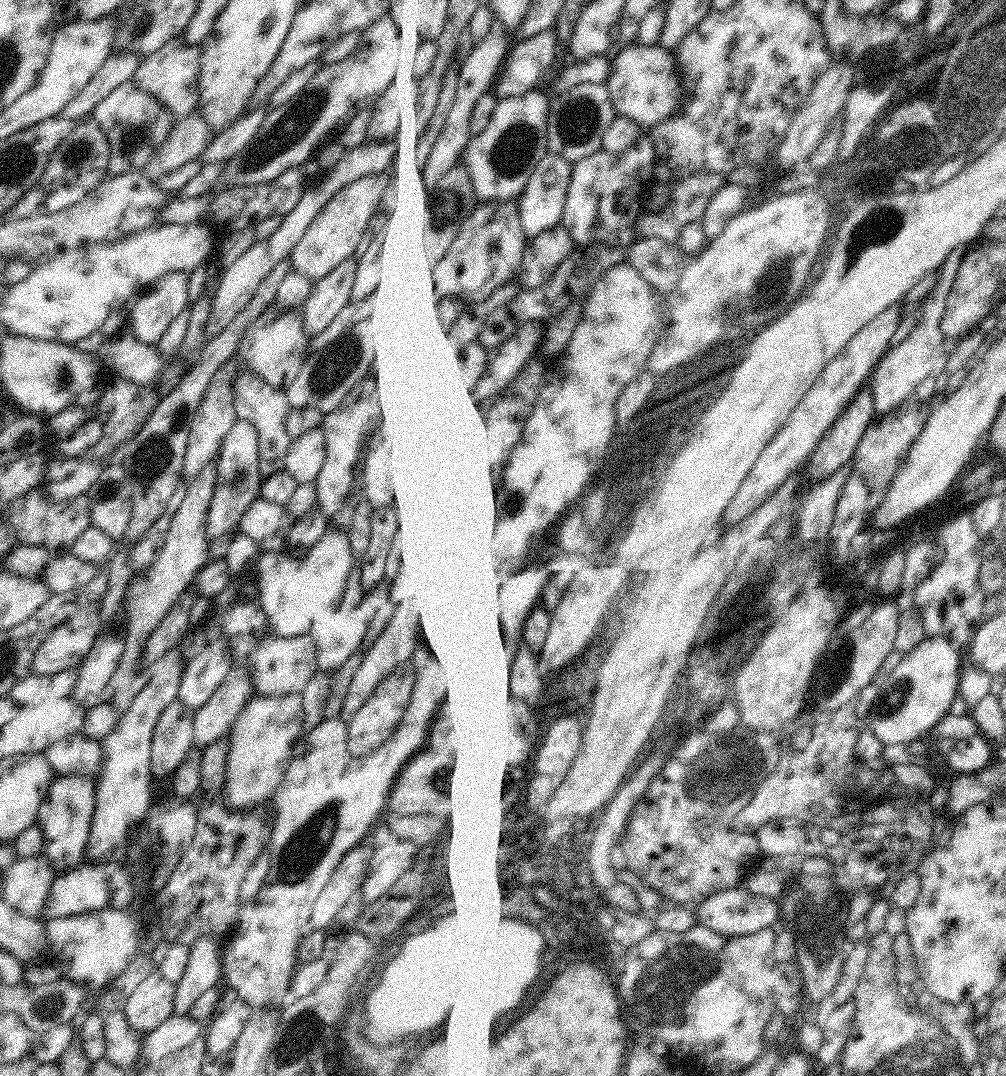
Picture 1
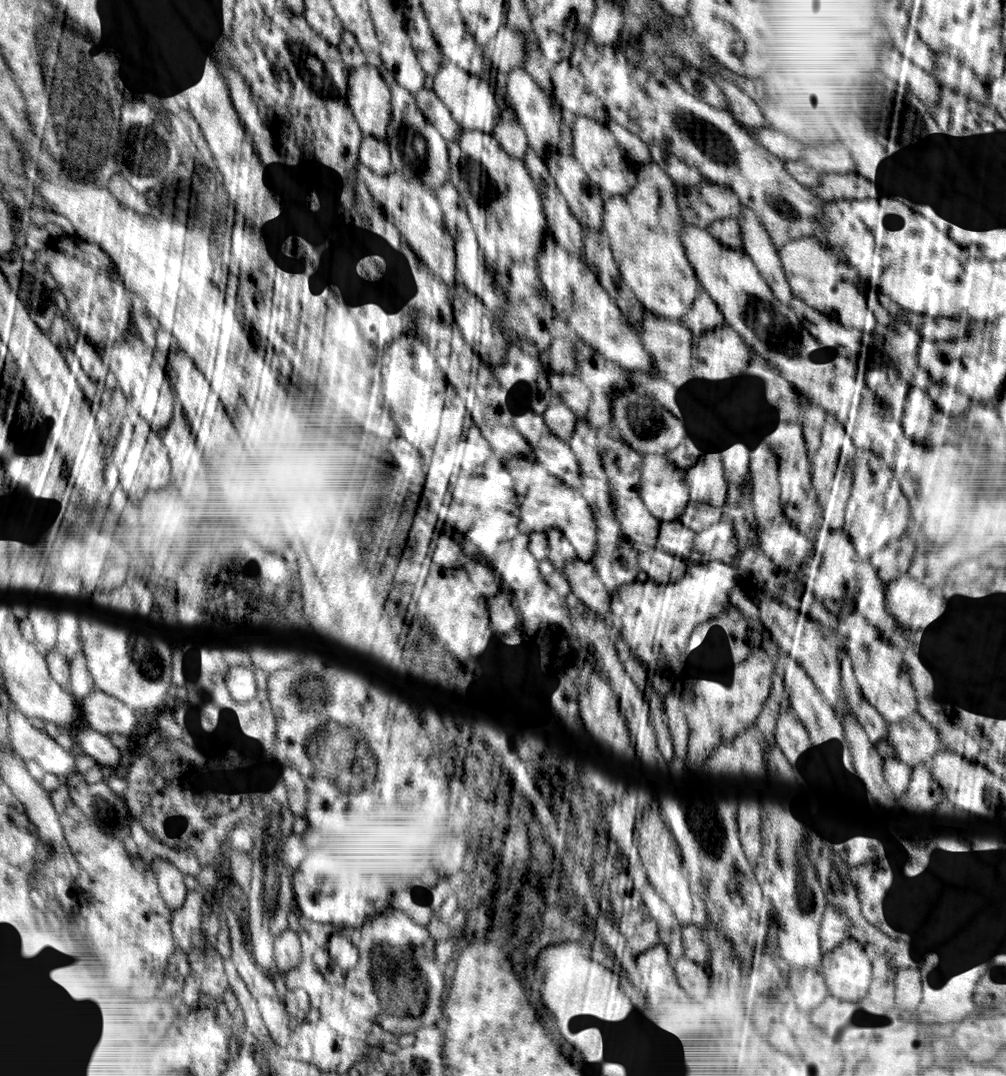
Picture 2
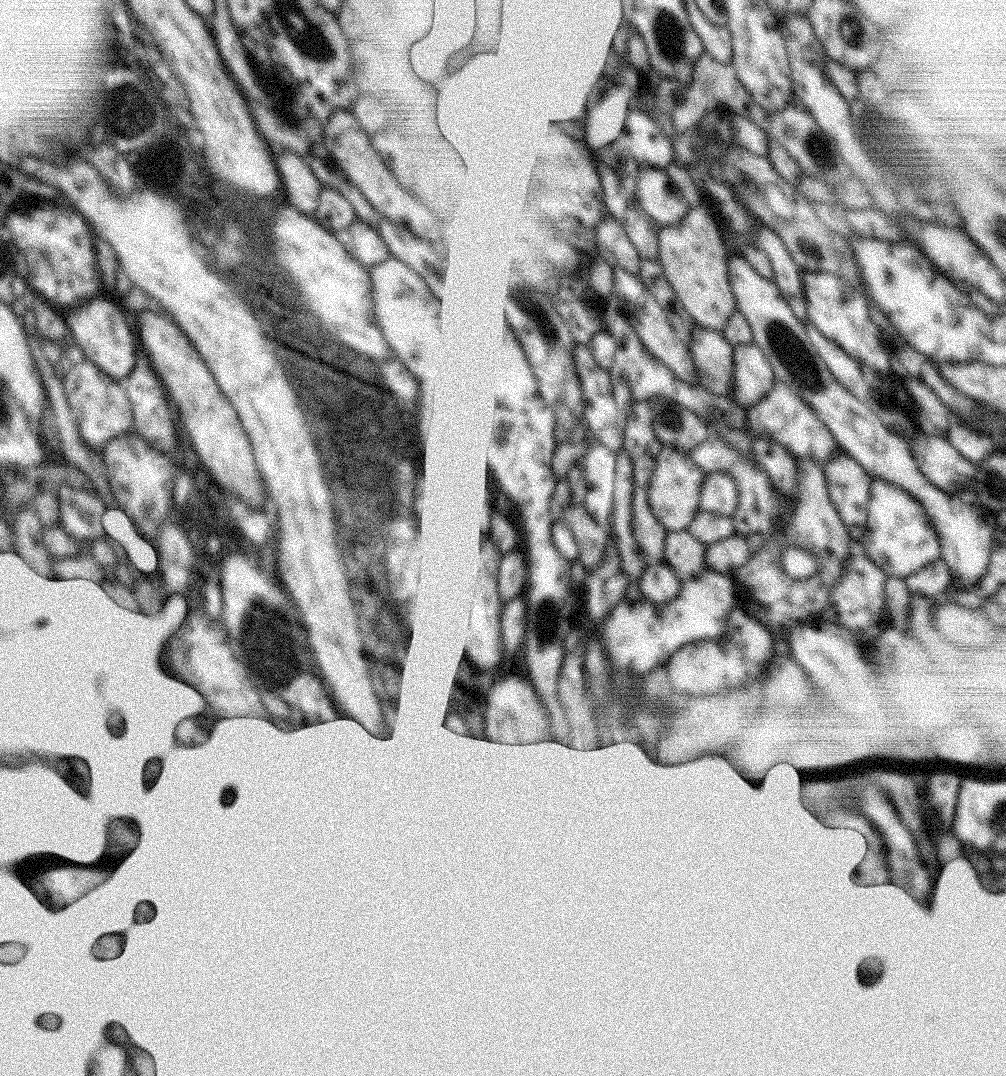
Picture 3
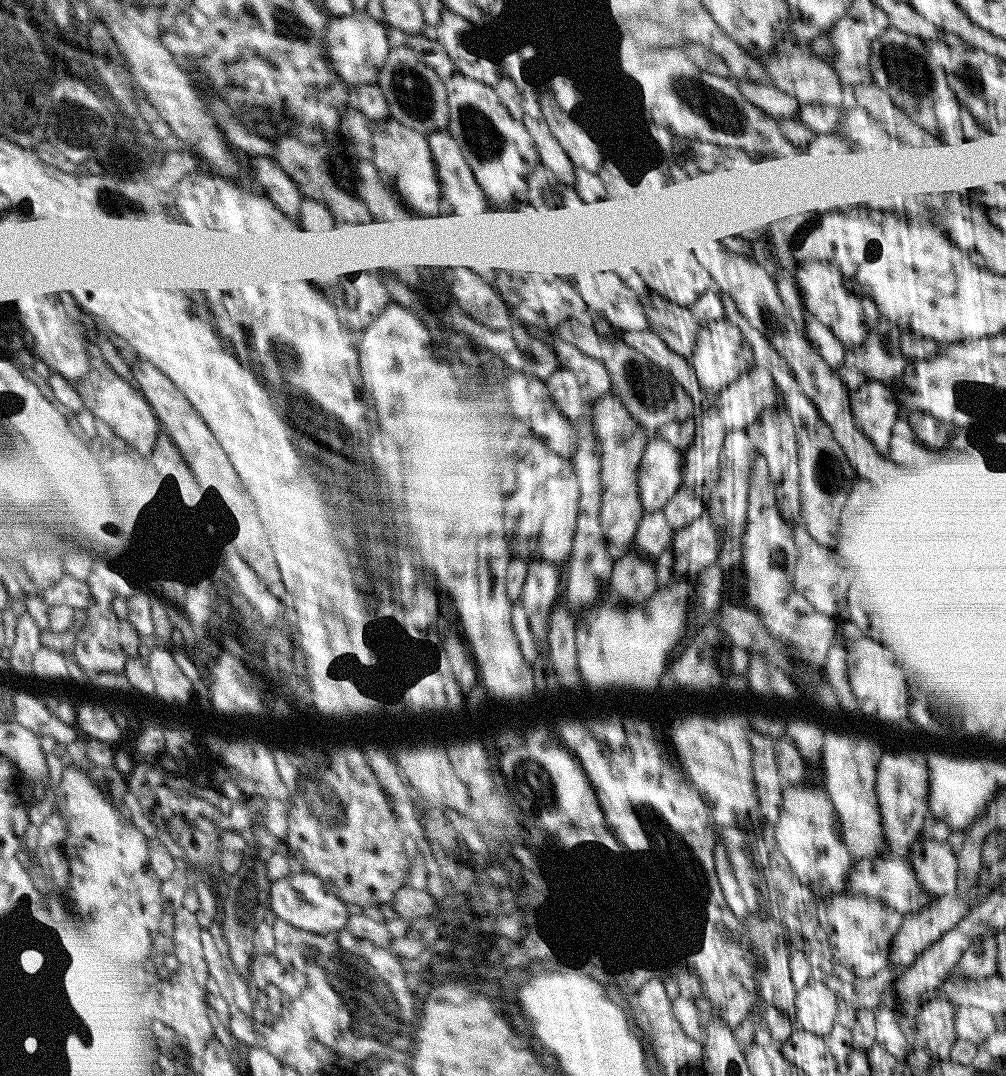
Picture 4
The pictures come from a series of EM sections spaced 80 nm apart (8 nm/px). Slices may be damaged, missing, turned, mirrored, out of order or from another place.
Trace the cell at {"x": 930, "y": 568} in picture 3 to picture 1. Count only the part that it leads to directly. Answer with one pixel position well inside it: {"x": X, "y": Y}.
{"x": 92, "y": 545}

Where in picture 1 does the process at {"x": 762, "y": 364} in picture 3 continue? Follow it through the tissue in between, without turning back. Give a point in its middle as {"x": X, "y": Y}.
{"x": 280, "y": 350}

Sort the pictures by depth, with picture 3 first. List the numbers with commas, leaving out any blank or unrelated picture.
3, 2, 4, 1

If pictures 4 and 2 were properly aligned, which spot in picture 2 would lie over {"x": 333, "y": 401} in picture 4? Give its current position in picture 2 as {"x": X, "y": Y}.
{"x": 349, "y": 406}

